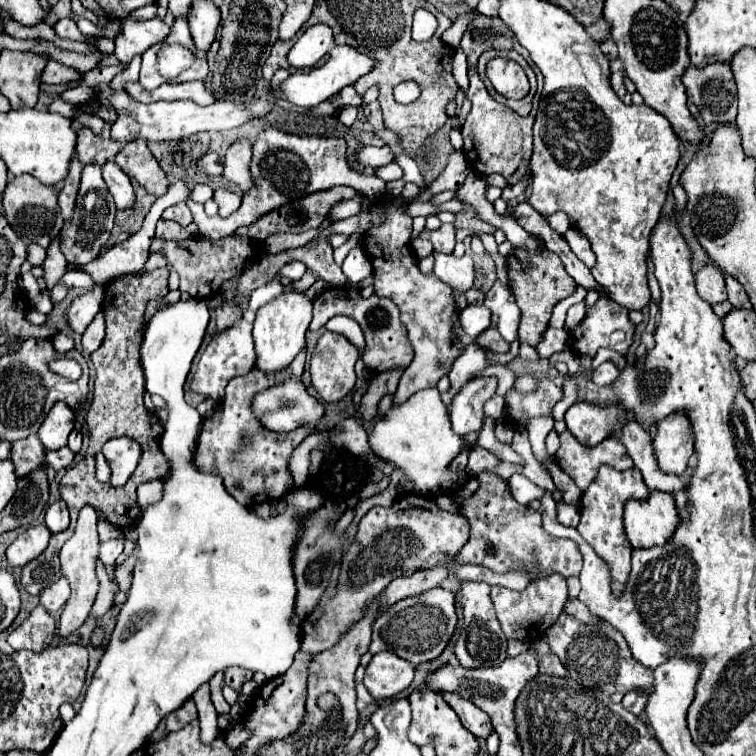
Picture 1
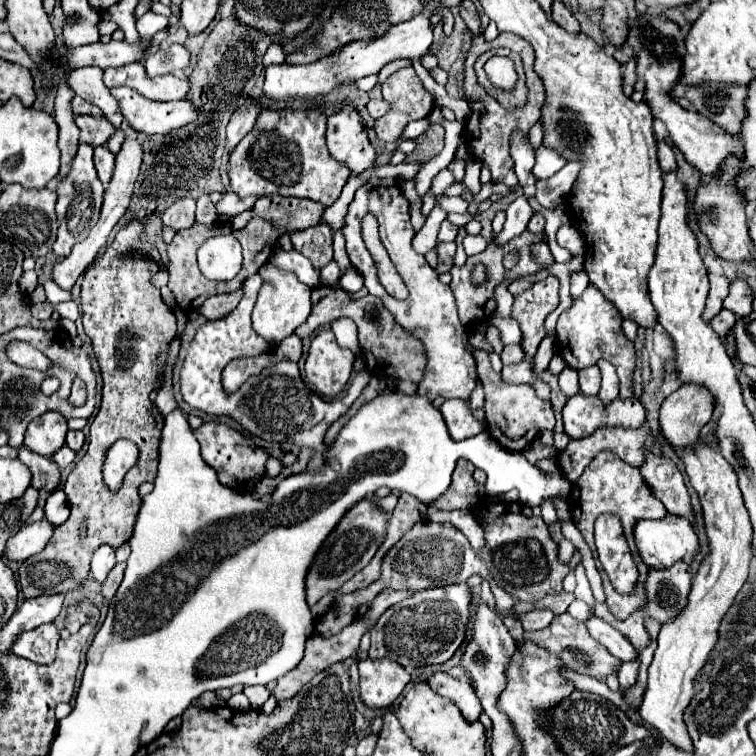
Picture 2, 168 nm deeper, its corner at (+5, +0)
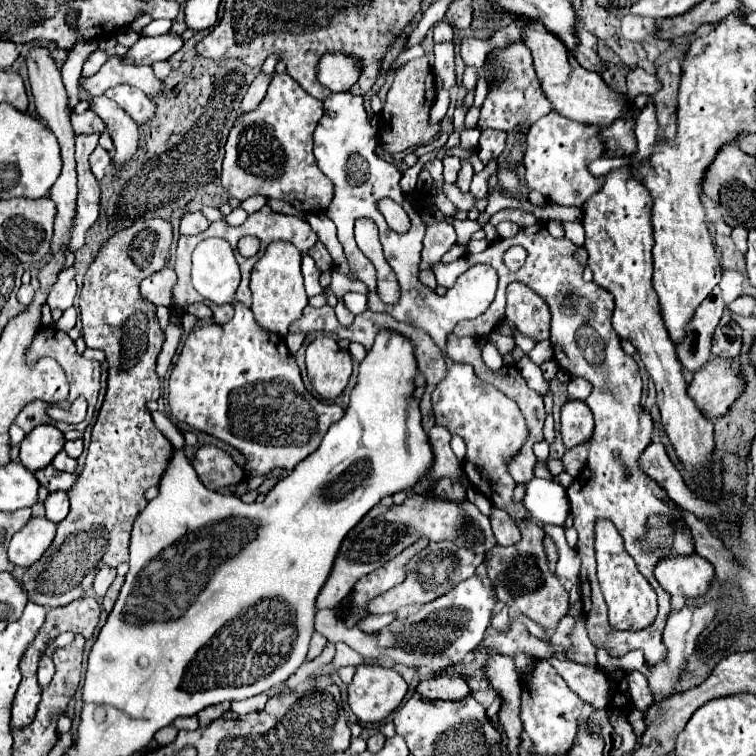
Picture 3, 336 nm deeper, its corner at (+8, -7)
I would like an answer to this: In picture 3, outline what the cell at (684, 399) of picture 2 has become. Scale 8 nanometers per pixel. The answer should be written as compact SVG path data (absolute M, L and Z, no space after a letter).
M716 357L694 373L692 383L688 385L688 395L710 421L722 417L744 389L742 375L732 371L730 363L730 359Z

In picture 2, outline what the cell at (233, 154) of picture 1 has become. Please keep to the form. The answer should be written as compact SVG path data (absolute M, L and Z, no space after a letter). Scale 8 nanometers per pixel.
M255 98L245 100L245 110L237 110L227 126L227 152L237 146L237 142L243 138L245 132L249 132L255 126L255 120L259 116L259 102Z

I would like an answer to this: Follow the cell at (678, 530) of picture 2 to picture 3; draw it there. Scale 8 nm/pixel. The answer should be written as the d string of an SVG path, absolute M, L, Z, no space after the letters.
M676 555L676 557L662 557L654 567L656 581L670 593L670 595L684 595L684 597L698 597L704 595L712 577L714 567L704 557L692 555Z

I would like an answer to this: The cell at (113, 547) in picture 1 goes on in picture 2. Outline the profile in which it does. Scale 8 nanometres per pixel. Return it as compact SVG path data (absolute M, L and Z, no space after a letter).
M101 546L101 548L93 554L91 574L93 574L93 578L95 578L99 584L103 584L113 566L115 566L115 550L113 550L111 546Z

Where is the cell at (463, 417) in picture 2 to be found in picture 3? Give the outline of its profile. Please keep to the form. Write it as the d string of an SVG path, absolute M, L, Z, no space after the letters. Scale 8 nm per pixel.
M434 425L430 429L430 443L432 443L436 461L434 461L430 475L424 477L414 487L414 491L402 505L392 505L388 509L378 509L378 507L370 509L370 513L366 513L366 517L362 517L362 521L346 535L346 541L342 541L342 549L338 549L334 569L330 571L326 585L318 593L316 609L334 609L340 601L344 601L348 597L348 593L352 591L354 583L360 577L382 567L386 561L394 559L398 553L402 553L408 545L412 545L420 537L428 537L430 541L452 539L456 545L468 547L470 551L480 553L480 555L484 555L488 549L492 549L496 545L496 539L490 529L490 521L486 515L482 515L478 511L476 505L472 505L470 501L456 505L456 503L448 503L448 501L440 501L440 499L432 501L432 499L424 497L424 491L440 477L458 477L460 475L458 473L460 463L450 447L450 439L452 439L452 433L444 425Z

